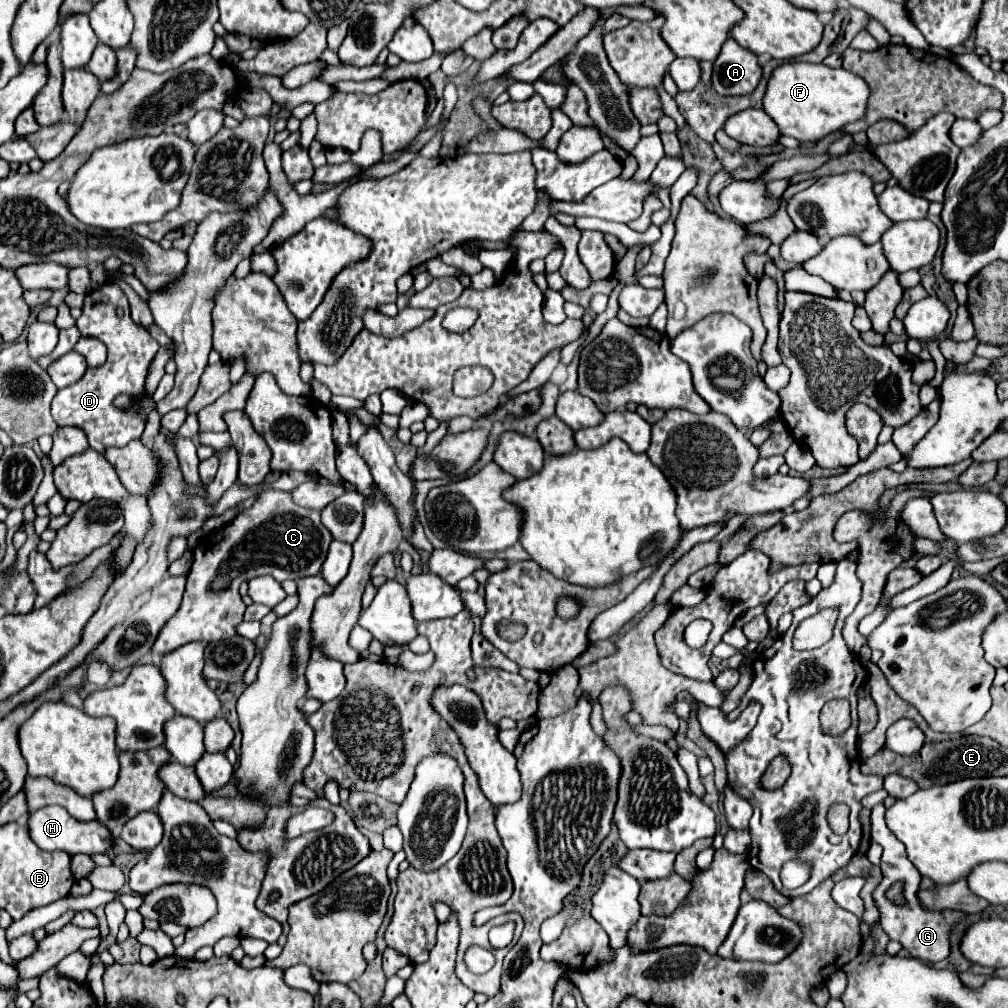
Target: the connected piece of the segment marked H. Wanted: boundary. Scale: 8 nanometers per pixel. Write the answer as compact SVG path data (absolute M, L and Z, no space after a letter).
M46 806L28 816L28 834L34 840L34 844L42 850L64 850L70 856L74 854L94 854L104 852L112 844L112 836L108 828L104 828L98 820L92 822L80 822L72 818L64 808L60 806Z

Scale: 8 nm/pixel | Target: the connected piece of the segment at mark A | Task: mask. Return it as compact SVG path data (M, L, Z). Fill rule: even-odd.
M728 38L714 60L712 70L712 88L722 96L740 96L750 94L762 78L762 68L758 58L740 48L736 40Z

